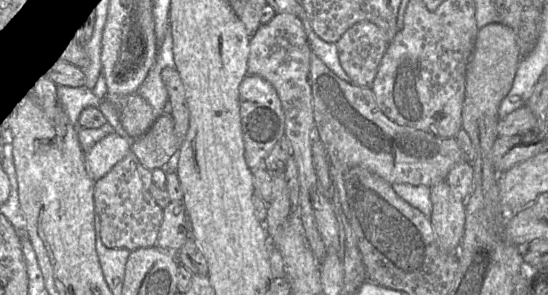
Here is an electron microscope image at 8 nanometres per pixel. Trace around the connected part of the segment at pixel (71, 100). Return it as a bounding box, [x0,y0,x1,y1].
[56,85,101,124]

